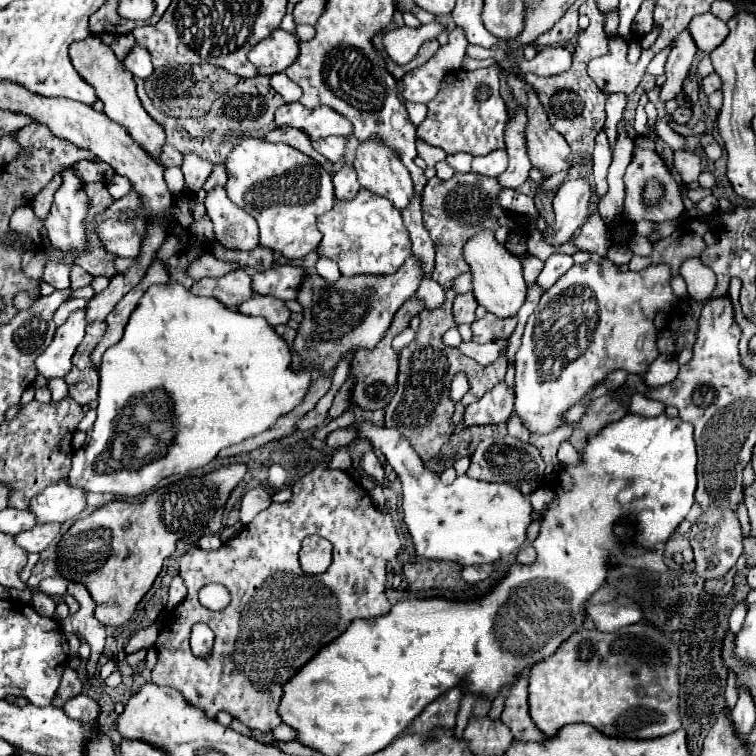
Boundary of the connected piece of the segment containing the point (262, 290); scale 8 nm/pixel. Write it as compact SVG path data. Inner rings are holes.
M277 266L267 272L255 272L253 292L281 300L297 300L297 288L301 288L301 280L305 276L305 270L299 266Z

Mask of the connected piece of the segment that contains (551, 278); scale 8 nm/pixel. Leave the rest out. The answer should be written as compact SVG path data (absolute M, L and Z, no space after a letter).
M551 254L549 260L545 262L545 268L541 270L539 278L537 278L537 284L547 290L551 284L555 284L555 280L573 264L573 258L567 256L567 254Z

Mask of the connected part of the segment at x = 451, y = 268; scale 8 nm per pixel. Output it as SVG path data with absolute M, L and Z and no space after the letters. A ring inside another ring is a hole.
M475 172L455 174L449 180L431 178L425 184L423 194L421 194L423 224L435 242L435 270L433 270L431 278L435 282L439 282L443 288L453 286L453 282L459 274L469 272L469 264L465 264L465 258L461 256L461 248L479 230L491 228L491 232L495 232L497 228L505 226L509 230L509 234L517 234L517 236L523 234L517 220L511 218L511 214L507 216L507 212L501 208L501 204L499 204L501 190L503 188L497 178L479 176Z

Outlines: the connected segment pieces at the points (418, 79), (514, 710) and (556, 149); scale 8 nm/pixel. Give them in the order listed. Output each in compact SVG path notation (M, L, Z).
M453 28L449 32L447 46L439 48L437 54L425 66L421 66L413 72L407 72L403 76L405 100L421 102L421 104L427 104L429 100L433 100L443 76L461 68L461 60L465 58L467 44L469 42L465 40L465 32L461 32L459 28Z
M523 676L509 690L509 696L505 700L505 710L501 714L501 722L505 726L509 726L515 740L523 740L523 742L543 742L543 740L547 740L547 736L533 724L527 710L529 710L527 678Z
M525 84L525 88L527 88L527 96L529 96L529 102L527 102L527 116L529 116L527 152L529 152L531 164L535 168L539 168L545 178L549 178L557 172L569 172L571 170L571 164L567 162L567 156L571 154L569 144L551 126L551 122L545 114L545 108L541 106L533 88L529 84Z

